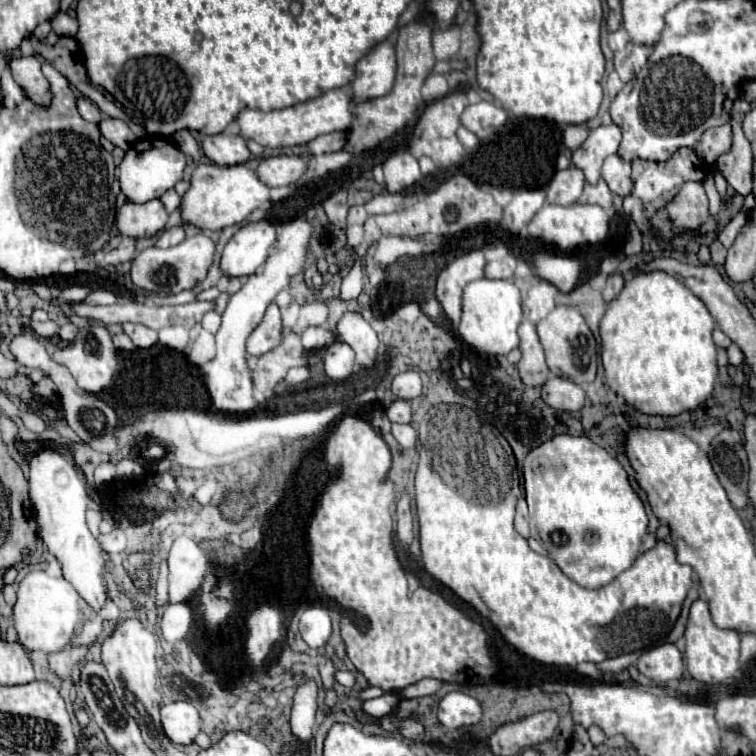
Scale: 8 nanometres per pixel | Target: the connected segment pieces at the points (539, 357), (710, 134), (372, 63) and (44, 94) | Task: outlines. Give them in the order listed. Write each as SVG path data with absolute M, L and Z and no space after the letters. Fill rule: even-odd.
M523 320L519 326L519 338L521 338L521 360L517 364L521 380L525 386L541 386L549 378L549 368L545 364L545 354L541 348L541 342L537 338L535 324L531 320Z
M723 124L703 134L703 138L695 144L695 154L703 162L713 164L729 148L731 148L731 124Z
M389 40L375 44L359 62L357 62L357 78L353 80L355 100L371 100L391 92L395 82L395 48Z
M13 56L9 58L9 68L15 82L39 104L49 104L49 84L41 74L41 62L35 56Z

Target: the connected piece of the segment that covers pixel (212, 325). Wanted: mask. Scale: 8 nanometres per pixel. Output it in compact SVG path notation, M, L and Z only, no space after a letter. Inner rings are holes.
M207 312L207 314L203 316L203 320L201 320L201 326L203 326L207 332L215 334L215 332L219 330L219 322L221 322L221 316L219 316L217 312Z

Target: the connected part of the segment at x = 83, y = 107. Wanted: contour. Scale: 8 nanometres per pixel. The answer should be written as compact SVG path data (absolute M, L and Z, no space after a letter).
M77 96L77 108L79 108L79 114L81 114L81 118L83 120L87 120L87 122L93 122L93 124L99 124L101 122L101 110L99 110L99 106L97 104L93 104L89 98L85 98L85 96Z

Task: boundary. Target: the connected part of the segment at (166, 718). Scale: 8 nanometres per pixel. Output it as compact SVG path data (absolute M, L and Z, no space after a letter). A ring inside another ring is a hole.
M173 702L161 708L161 724L173 744L191 744L199 732L201 720L193 704Z

